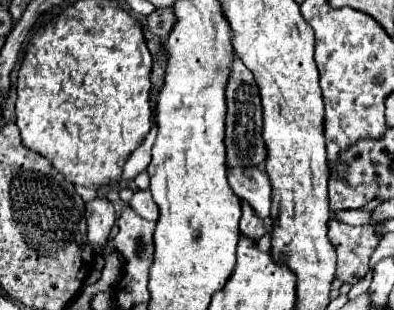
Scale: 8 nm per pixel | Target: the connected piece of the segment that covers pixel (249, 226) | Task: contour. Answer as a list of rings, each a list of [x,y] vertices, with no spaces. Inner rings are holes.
[[[245,202],[241,204],[243,206],[243,216],[241,216],[241,222],[239,222],[239,230],[241,234],[247,234],[249,238],[261,238],[267,230],[263,226],[263,220],[259,218],[259,214],[255,214],[255,210],[251,210],[251,206],[247,206]]]

